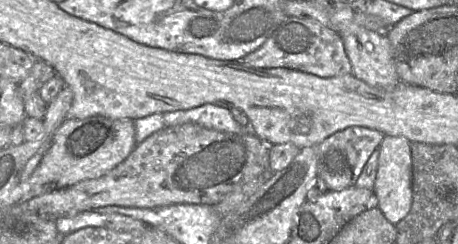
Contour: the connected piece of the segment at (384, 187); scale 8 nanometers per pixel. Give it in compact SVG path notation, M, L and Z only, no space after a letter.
M385 136L380 147L374 193L378 209L396 226L409 213L412 205L412 157L411 142L402 136Z

